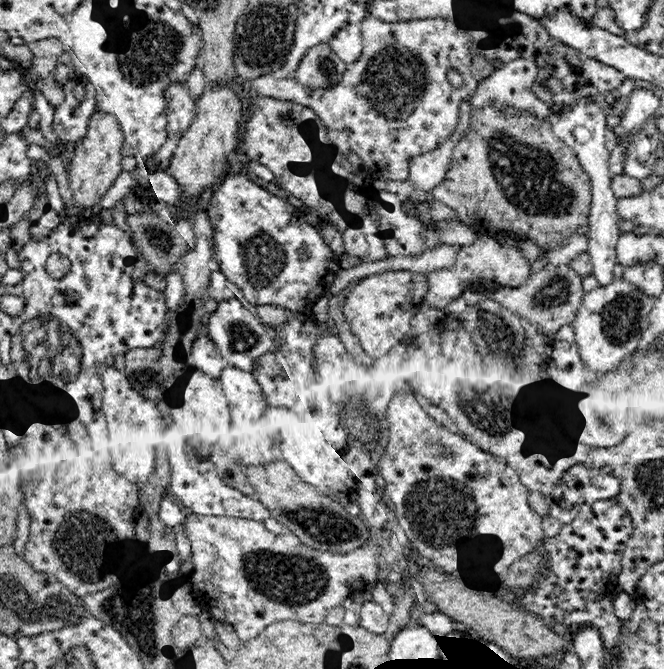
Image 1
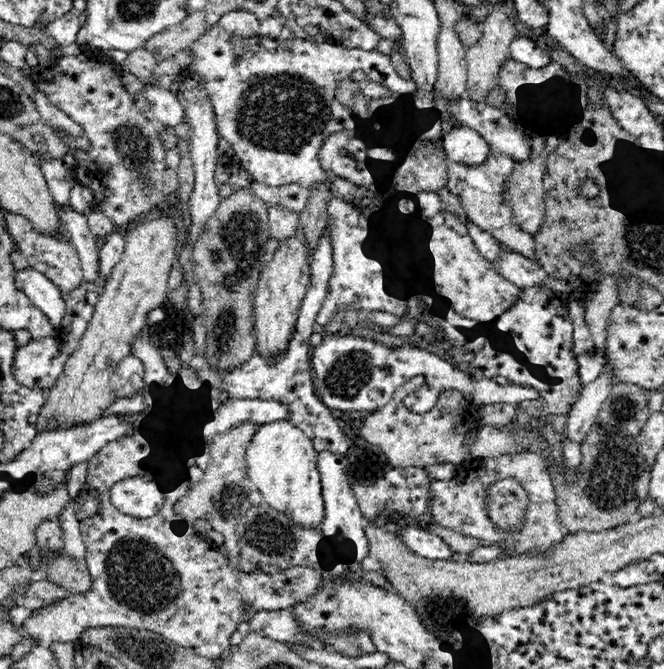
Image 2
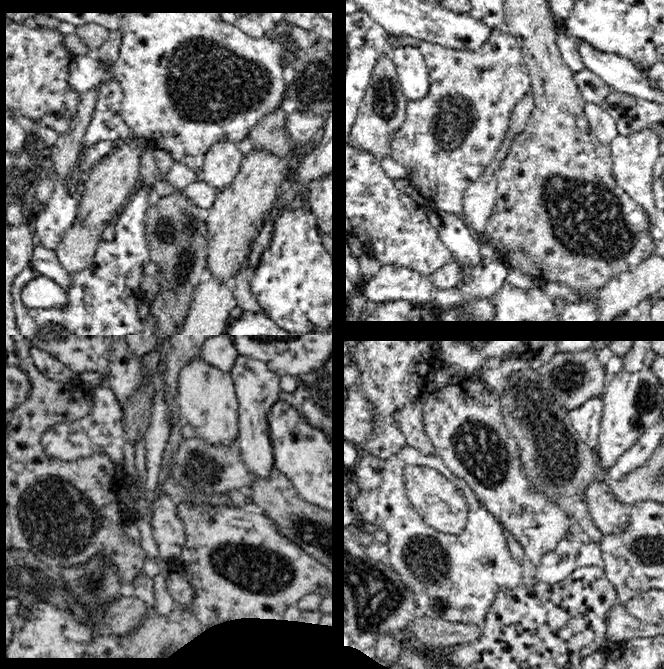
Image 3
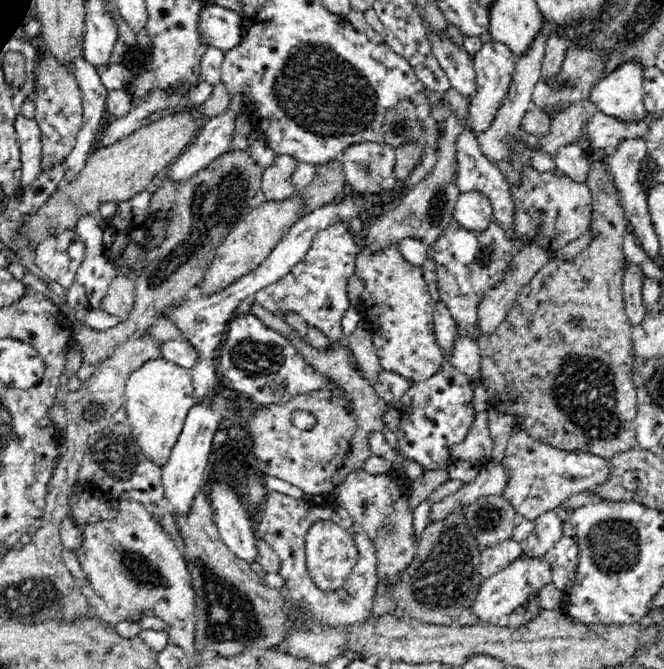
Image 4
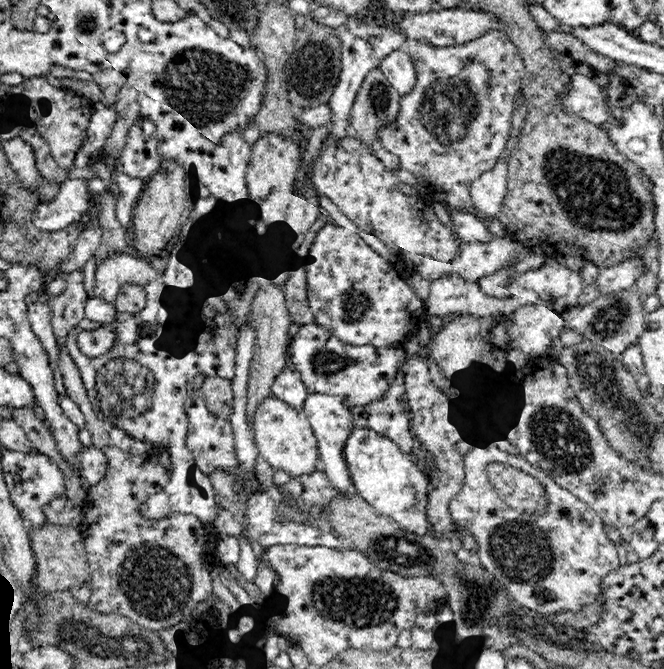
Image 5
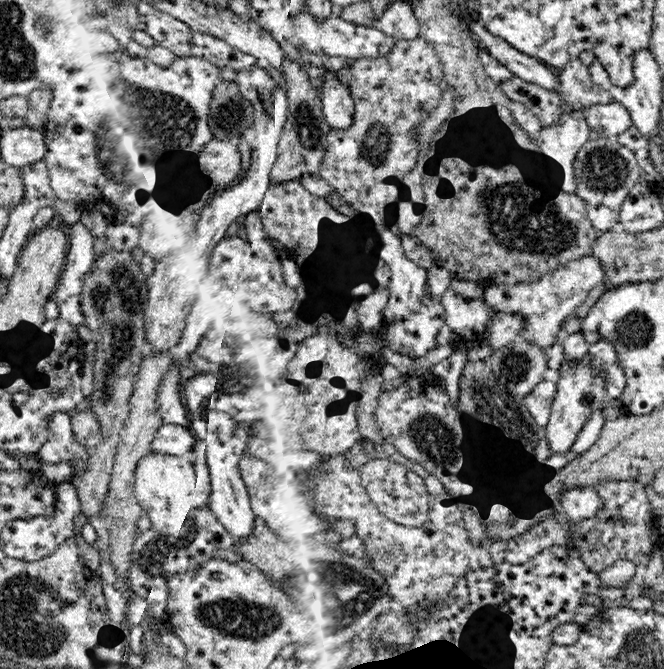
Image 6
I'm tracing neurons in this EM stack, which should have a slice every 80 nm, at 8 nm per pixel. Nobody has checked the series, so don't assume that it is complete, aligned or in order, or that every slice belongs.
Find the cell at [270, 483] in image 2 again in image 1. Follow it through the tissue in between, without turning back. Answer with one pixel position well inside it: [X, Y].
[197, 404]

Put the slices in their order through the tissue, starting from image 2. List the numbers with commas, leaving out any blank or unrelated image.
2, 4, 6, 3, 5, 1

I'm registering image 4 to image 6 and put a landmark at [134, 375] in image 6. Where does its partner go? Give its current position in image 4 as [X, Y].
[191, 279]

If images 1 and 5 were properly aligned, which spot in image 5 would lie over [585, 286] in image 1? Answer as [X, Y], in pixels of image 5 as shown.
[650, 299]

